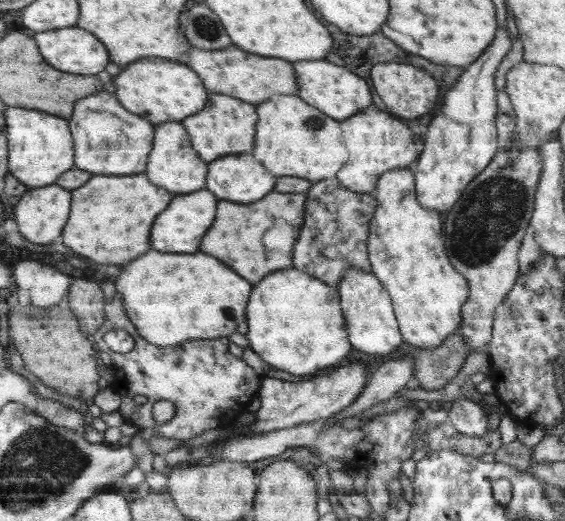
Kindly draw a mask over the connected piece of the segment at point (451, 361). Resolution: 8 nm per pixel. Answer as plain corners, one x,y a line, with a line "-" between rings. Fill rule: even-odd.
459,331
434,349
419,349
414,357
413,377
422,389
441,389
456,377
470,350
464,334

